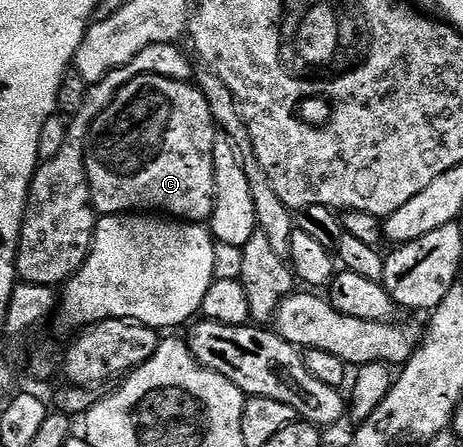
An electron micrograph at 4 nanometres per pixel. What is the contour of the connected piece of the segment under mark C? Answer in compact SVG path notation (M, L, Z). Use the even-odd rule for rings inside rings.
M157 75L134 77L98 113L84 146L86 177L97 216L163 213L186 223L207 224L214 209L214 141L218 128L199 87Z

